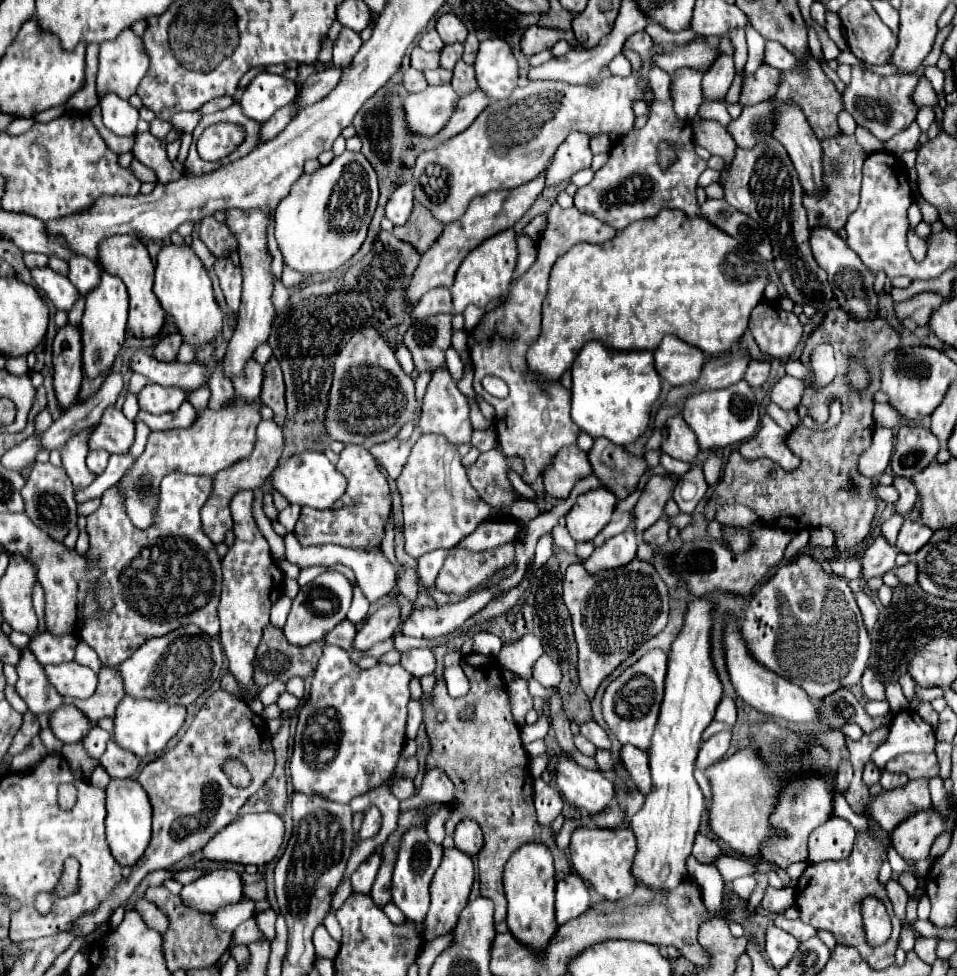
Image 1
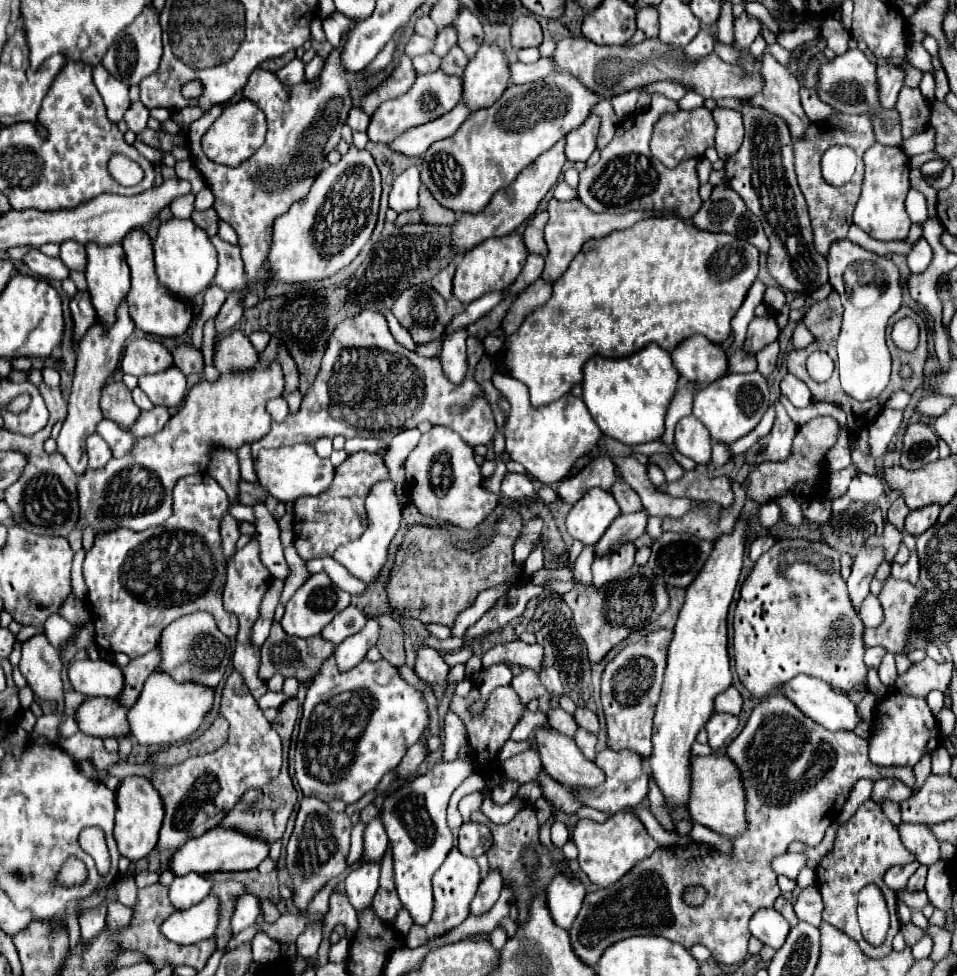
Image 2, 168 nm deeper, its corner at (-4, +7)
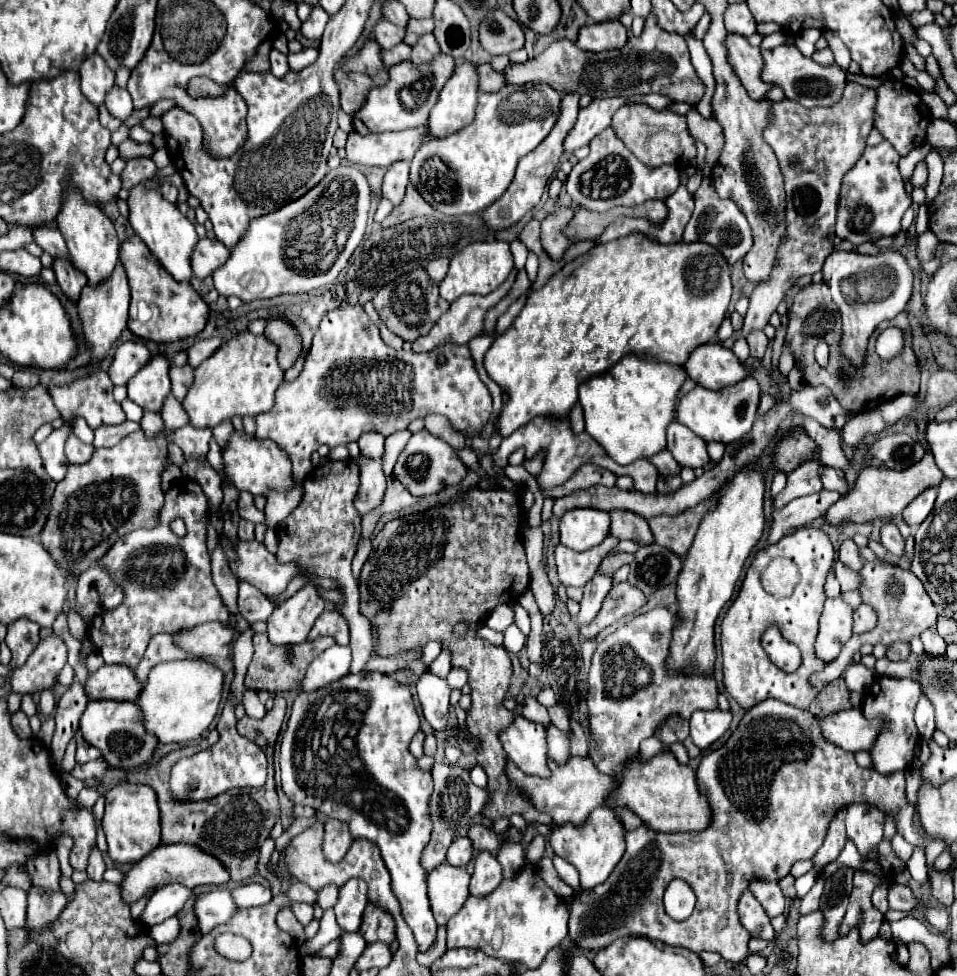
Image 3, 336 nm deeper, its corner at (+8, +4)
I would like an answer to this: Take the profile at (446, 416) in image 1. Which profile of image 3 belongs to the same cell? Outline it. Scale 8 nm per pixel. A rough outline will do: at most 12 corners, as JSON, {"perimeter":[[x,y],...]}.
{"perimeter":[[516,270],[488,296],[462,296],[412,342],[430,352],[442,342],[468,344],[480,336],[486,310],[512,288]]}

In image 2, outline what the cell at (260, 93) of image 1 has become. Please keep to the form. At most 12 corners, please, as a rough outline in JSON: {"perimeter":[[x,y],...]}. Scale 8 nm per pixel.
{"perimeter":[[292,59],[276,73],[286,85],[304,79],[304,61]]}

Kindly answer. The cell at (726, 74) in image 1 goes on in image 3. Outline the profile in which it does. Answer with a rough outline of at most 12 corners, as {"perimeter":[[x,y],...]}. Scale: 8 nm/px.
{"perimeter":[[744,2],[728,6],[724,24],[730,34],[756,34],[754,16]]}

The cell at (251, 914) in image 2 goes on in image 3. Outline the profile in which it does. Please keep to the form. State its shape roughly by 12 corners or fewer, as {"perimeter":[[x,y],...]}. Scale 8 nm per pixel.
{"perimeter":[[230,890],[196,900],[200,932],[228,922],[238,906]]}

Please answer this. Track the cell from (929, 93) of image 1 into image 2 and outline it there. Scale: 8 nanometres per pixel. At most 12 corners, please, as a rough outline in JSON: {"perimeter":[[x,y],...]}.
{"perimeter":[[906,59],[898,63],[904,69],[904,85],[918,87],[922,71]]}

